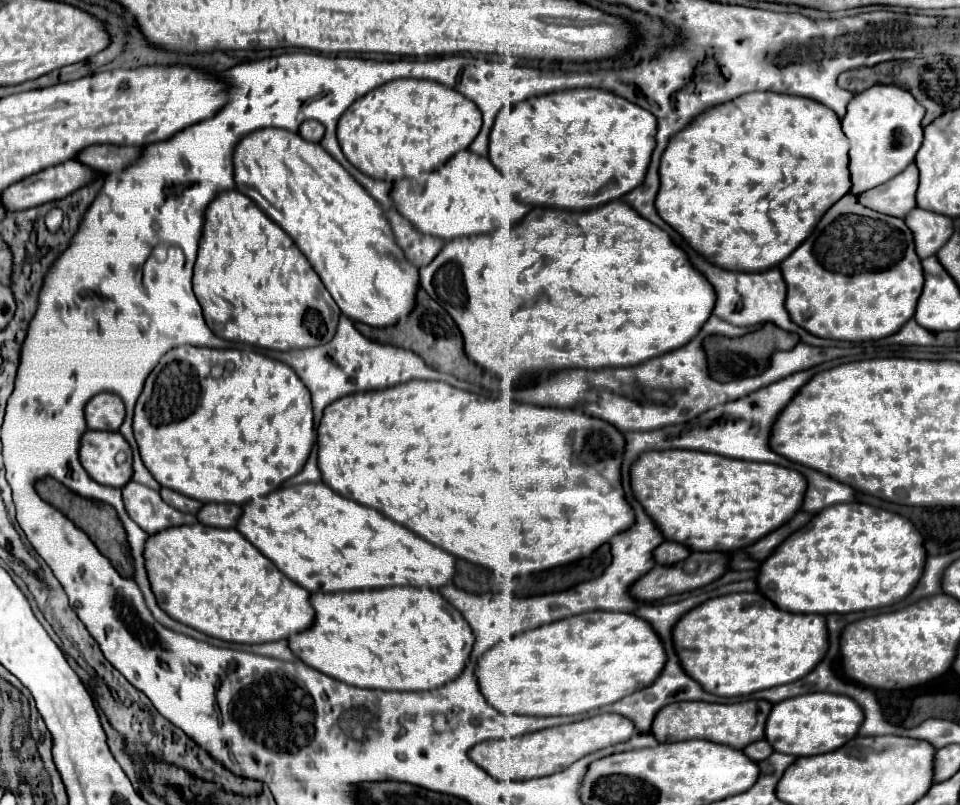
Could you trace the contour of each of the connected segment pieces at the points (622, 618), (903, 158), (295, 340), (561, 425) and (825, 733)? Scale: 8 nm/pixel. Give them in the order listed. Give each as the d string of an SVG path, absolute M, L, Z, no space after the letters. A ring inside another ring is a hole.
M585 612L585 614L577 614L571 618L529 630L525 634L509 638L507 642L495 644L491 650L487 650L479 658L477 678L479 678L483 696L489 698L493 708L497 708L505 714L527 714L527 716L563 716L563 714L567 714L567 716L571 716L571 714L581 714L581 712L587 712L593 708L613 704L613 702L649 686L653 682L653 678L657 678L657 674L661 674L661 666L665 666L665 648L663 648L663 642L657 642L657 634L653 634L653 626L649 626L649 622L643 622L643 618L637 618L635 614L625 614L625 612Z
M871 86L869 90L855 94L847 106L847 114L841 120L843 132L851 142L849 170L851 170L851 192L857 196L879 184L885 184L913 160L923 142L923 120L925 108L899 86Z
M237 190L221 192L205 212L193 290L215 336L267 350L321 346L333 338L341 316L295 242Z
M411 380L407 384L399 384L395 388L385 388L377 392L359 392L333 402L333 406L325 408L321 424L317 428L317 444L319 444L319 470L323 482L331 486L337 494L351 498L363 506L375 508L385 514L393 522L409 528L431 544L447 550L449 554L463 558L471 564L483 566L493 574L501 574L503 578L517 578L521 574L545 572L557 566L565 566L577 562L581 558L591 556L599 546L609 542L613 534L627 530L633 526L633 508L625 500L625 490L621 484L621 464L625 452L625 436L613 424L593 418L577 408L549 408L549 406L533 406L533 404L511 404L507 398L485 398L467 390L453 388L445 382L435 380Z
M811 692L795 698L787 698L773 706L773 714L769 714L765 724L765 740L773 746L775 752L791 754L791 756L815 756L841 748L853 736L863 722L861 706L853 702L853 698L831 692Z

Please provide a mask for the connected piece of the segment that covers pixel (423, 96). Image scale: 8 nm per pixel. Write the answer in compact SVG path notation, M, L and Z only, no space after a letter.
M393 80L353 102L337 124L345 158L363 174L383 180L407 176L407 168L437 170L459 150L467 150L481 130L481 112L457 90L431 80Z

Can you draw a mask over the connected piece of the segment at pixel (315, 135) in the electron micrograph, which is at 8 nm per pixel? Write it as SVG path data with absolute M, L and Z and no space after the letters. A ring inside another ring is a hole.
M307 120L299 128L299 136L307 142L321 142L321 138L325 136L325 128L315 120Z

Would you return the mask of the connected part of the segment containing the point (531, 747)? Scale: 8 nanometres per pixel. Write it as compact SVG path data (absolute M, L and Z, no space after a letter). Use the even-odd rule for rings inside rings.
M599 714L581 722L545 728L517 738L487 740L473 746L469 756L477 766L481 766L489 776L497 780L531 780L531 778L541 778L541 776L561 772L587 754L593 754L601 748L607 748L619 742L627 742L633 734L637 734L637 728L625 716Z

